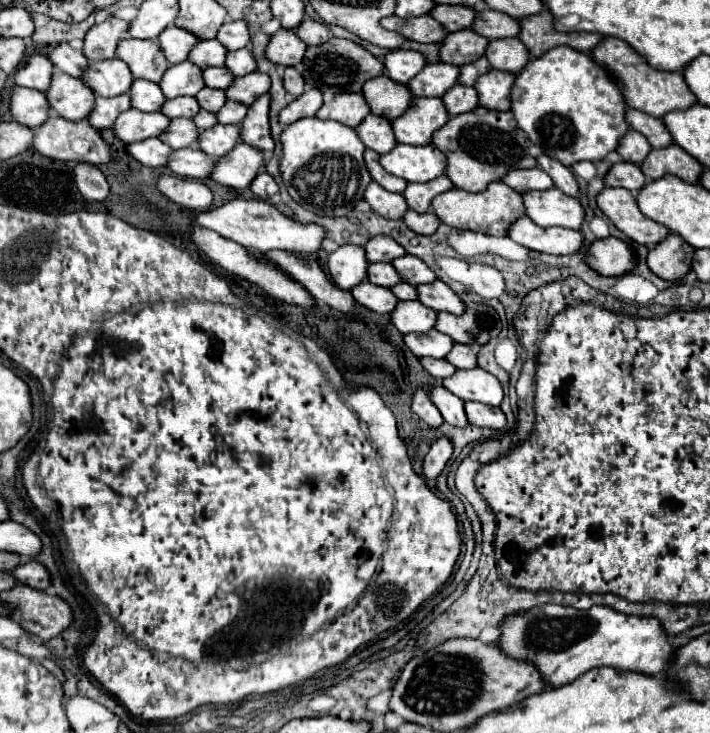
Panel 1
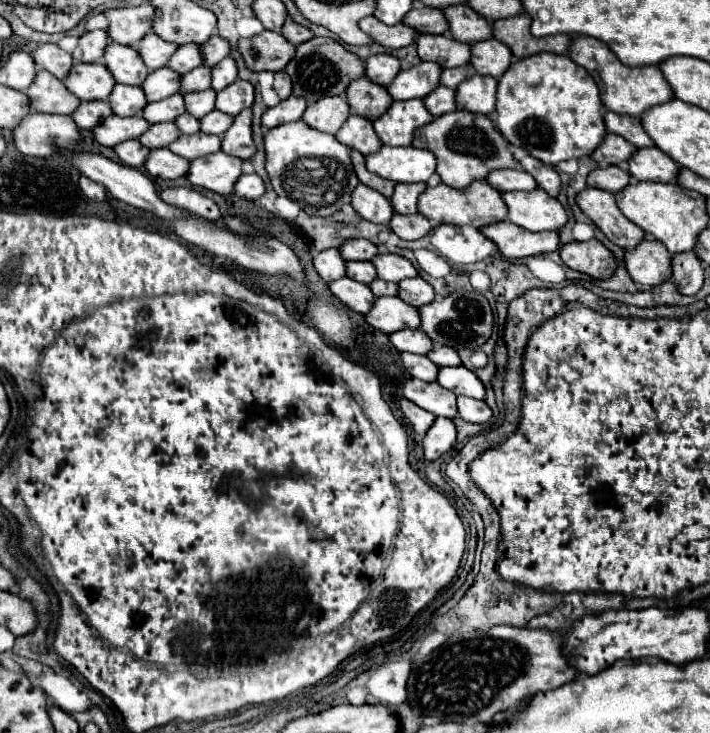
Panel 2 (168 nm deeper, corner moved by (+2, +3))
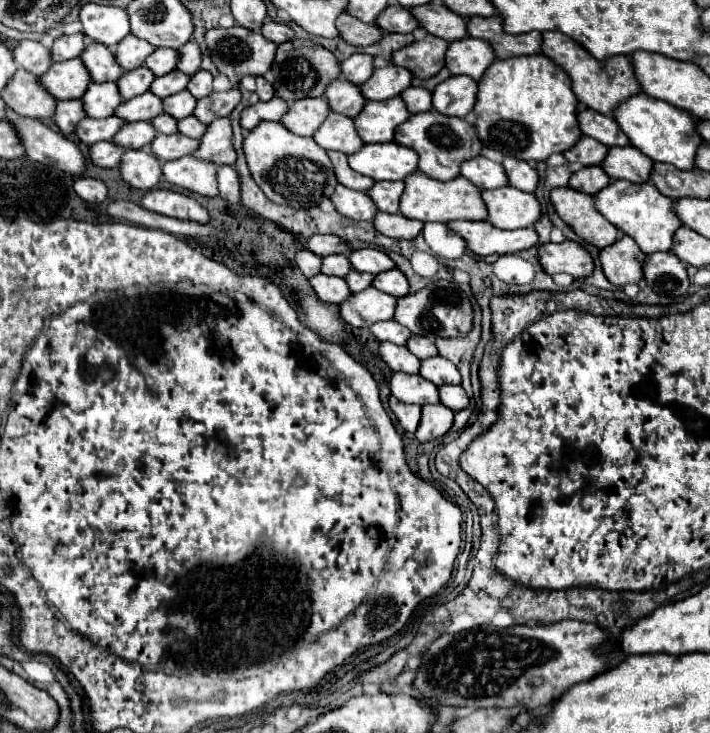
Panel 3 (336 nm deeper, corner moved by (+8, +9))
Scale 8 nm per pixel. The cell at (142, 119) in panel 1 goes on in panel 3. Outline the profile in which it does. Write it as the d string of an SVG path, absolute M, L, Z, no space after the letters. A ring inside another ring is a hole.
M115 115L105 117L105 119L85 117L85 119L77 125L75 133L77 133L77 137L79 137L85 145L91 147L91 145L95 145L95 143L99 143L99 141L109 141L109 139L113 139L113 135L121 129L121 125L125 125L125 121L123 121L121 117L115 117Z

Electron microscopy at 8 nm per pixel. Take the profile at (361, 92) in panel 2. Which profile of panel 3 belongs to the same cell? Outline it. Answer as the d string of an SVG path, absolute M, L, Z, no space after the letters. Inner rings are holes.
M335 79L327 87L325 97L327 97L333 111L343 113L347 117L357 117L357 113L367 103L359 85L351 85L351 81L345 81L345 79Z

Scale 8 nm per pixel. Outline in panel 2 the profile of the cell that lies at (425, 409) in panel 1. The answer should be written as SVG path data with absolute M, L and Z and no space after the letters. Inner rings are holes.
M399 399L399 407L401 407L403 415L407 417L407 421L413 425L415 433L419 433L419 435L425 435L425 431L427 431L427 429L433 425L433 421L435 421L435 415L433 415L433 413L429 413L429 411L417 407L417 405L413 405L413 403L407 401L407 399Z

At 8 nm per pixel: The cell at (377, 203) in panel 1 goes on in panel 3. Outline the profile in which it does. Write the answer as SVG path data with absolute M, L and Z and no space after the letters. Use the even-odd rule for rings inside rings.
M337 185L331 199L341 215L355 219L355 221L373 221L375 213L379 211L379 209L375 209L375 205L367 197L367 193L347 189L345 185Z

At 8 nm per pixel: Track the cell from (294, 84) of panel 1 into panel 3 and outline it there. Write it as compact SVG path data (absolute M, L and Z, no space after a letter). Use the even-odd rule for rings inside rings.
M257 77L257 95L259 95L261 101L269 101L269 99L273 99L273 95L275 95L273 83L267 81L265 77Z

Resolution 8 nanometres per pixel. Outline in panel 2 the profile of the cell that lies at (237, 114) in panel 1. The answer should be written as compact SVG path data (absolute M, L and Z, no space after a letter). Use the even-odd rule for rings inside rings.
M211 111L203 119L199 119L201 133L219 135L219 137L229 129L229 123L233 123L233 117L231 115L221 115L221 111Z

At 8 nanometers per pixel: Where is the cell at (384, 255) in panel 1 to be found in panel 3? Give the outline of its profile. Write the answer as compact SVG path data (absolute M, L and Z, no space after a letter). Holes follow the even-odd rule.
M313 235L307 241L307 249L321 257L327 257L333 253L351 253L351 247L347 245L347 241L343 241L337 235Z

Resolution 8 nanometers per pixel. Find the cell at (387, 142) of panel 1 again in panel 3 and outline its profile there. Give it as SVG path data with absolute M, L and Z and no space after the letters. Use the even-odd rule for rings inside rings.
M331 111L325 123L315 131L313 139L323 149L343 151L347 155L357 153L363 147L363 139L355 133L355 123L351 117L343 117L343 113Z

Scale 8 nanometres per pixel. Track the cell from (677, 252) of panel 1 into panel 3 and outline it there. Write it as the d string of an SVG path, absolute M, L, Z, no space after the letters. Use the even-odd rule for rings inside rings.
M623 235L613 245L601 251L603 271L615 287L623 287L627 283L639 283L643 279L643 275L639 273L639 265L643 265L645 259L647 255L627 235Z

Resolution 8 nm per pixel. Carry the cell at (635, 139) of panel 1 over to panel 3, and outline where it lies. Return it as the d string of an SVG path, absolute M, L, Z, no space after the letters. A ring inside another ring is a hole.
M581 137L575 147L565 151L565 159L569 163L581 163L581 165L601 165L607 157L609 149L607 145L599 145L599 141L591 141L591 137Z

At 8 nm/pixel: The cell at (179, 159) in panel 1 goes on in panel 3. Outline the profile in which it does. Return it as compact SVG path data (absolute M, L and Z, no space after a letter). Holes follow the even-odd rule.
M125 151L121 159L121 177L139 189L153 189L163 177L161 161L151 151Z

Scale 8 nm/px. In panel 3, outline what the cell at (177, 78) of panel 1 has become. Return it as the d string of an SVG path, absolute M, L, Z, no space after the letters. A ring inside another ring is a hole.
M145 65L139 67L139 69L133 69L133 71L127 71L119 81L119 93L121 97L127 101L127 99L133 99L141 93L147 93L151 89L151 81L155 81L155 75L151 75L151 69L147 69Z

